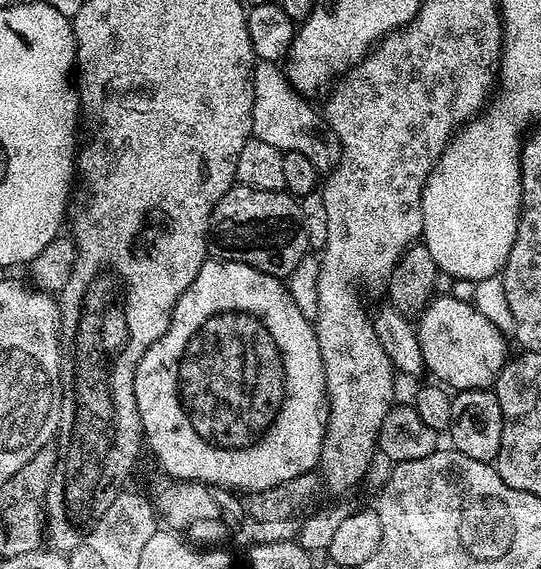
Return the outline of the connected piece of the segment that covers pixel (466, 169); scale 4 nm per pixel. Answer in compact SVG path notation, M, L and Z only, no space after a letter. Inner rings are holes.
M489 116L485 124L470 122L450 139L445 152L437 159L433 173L427 178L421 192L423 230L421 235L431 258L437 260L438 269L449 276L480 278L494 275L509 257L509 245L517 237L519 215L519 159L521 150L517 131L521 124L513 116Z

